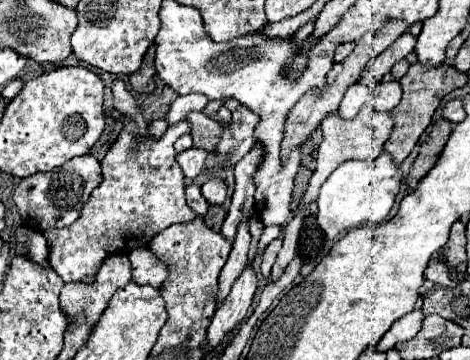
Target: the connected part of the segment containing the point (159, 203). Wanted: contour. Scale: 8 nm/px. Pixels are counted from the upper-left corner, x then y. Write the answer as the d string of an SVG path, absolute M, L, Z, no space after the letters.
M120 78L114 80L110 90L114 94L114 106L122 114L126 114L126 120L124 120L124 128L122 128L118 140L112 144L112 148L106 152L104 160L102 160L104 182L92 192L88 204L82 208L82 214L74 224L70 224L68 228L44 230L44 236L50 246L48 262L62 276L64 282L82 282L82 278L98 272L104 256L114 254L114 252L128 254L134 248L148 246L152 236L156 236L164 228L172 226L172 224L186 224L186 222L198 218L196 212L186 204L184 174L182 174L182 170L178 170L178 164L174 160L174 146L172 146L182 134L190 134L190 122L182 120L182 122L176 122L174 126L168 126L164 136L160 140L156 140L148 134L146 120L140 116L140 110L136 106L132 94L128 92L124 80L120 80Z

